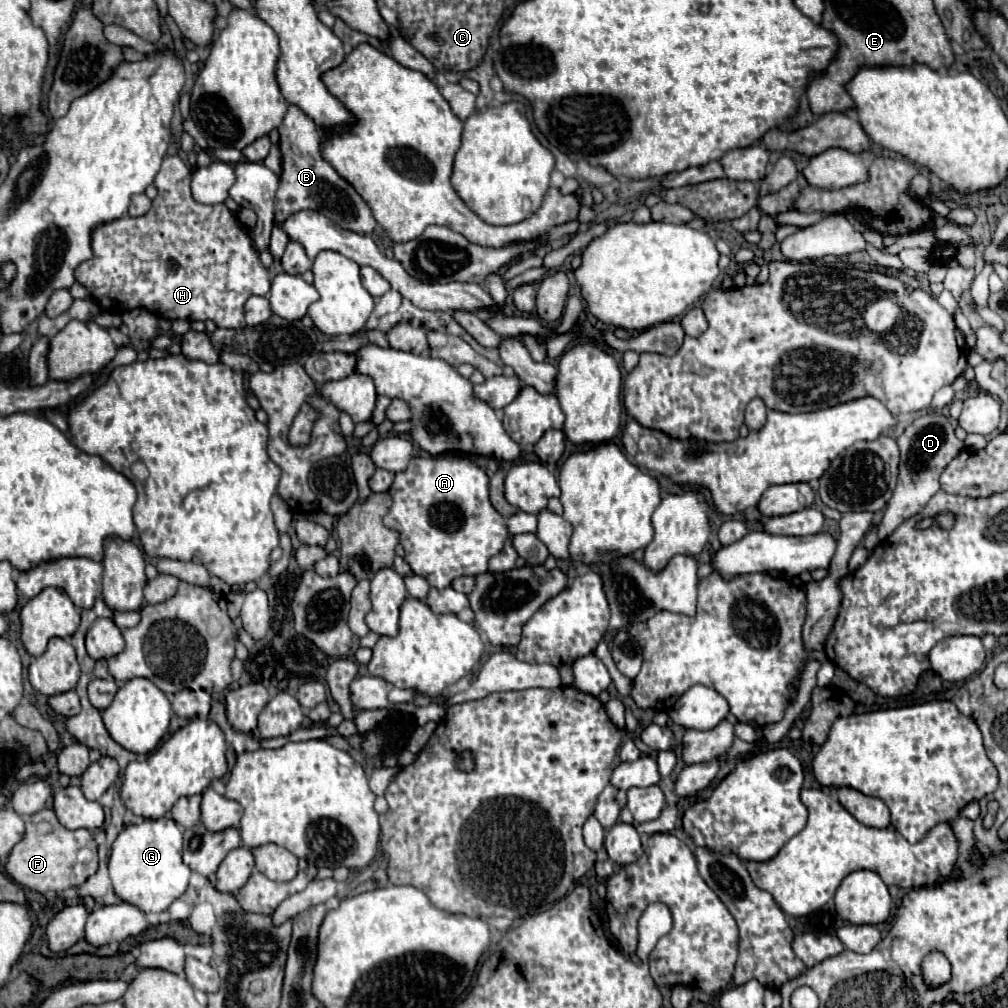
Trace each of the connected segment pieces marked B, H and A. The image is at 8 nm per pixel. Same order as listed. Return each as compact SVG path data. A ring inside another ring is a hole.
M288 105L288 115L284 117L284 123L278 127L278 131L280 131L280 151L282 151L282 175L274 199L276 219L282 221L296 211L312 209L312 203L320 203L314 207L314 211L324 213L330 221L334 221L342 229L360 235L370 235L376 227L376 219L372 217L370 207L356 193L356 189L346 179L342 179L332 169L330 163L326 163L320 157L322 133L316 127L316 123L296 105Z
M178 155L166 157L154 179L158 195L152 209L142 217L120 217L100 225L92 235L94 257L76 267L76 281L88 289L90 297L106 313L122 315L132 309L148 309L168 321L212 319L220 329L244 329L244 303L252 295L268 295L268 271L262 267L244 225L226 205L202 205L192 199L190 177L190 167Z
M414 457L406 471L396 473L390 497L394 503L384 525L398 531L406 551L404 561L432 587L426 605L434 613L460 613L468 607L468 597L448 587L450 581L486 571L490 557L508 537L504 517L492 509L488 499L486 473L468 457Z

